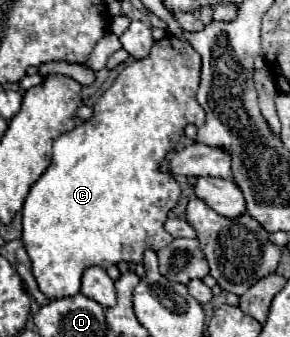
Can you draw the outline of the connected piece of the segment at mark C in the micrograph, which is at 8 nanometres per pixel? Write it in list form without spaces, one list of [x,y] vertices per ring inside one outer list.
[[[173,34],[153,42],[149,56],[135,60],[123,68],[109,90],[101,94],[93,106],[93,116],[81,120],[71,132],[61,134],[53,142],[49,168],[31,186],[23,206],[23,242],[33,262],[33,274],[41,292],[47,298],[75,296],[81,286],[81,276],[89,266],[107,270],[121,262],[143,262],[145,250],[161,250],[173,242],[173,236],[163,228],[169,212],[179,202],[181,186],[171,176],[159,170],[163,158],[181,140],[187,124],[201,126],[205,110],[197,102],[201,76],[201,56],[187,40]]]

